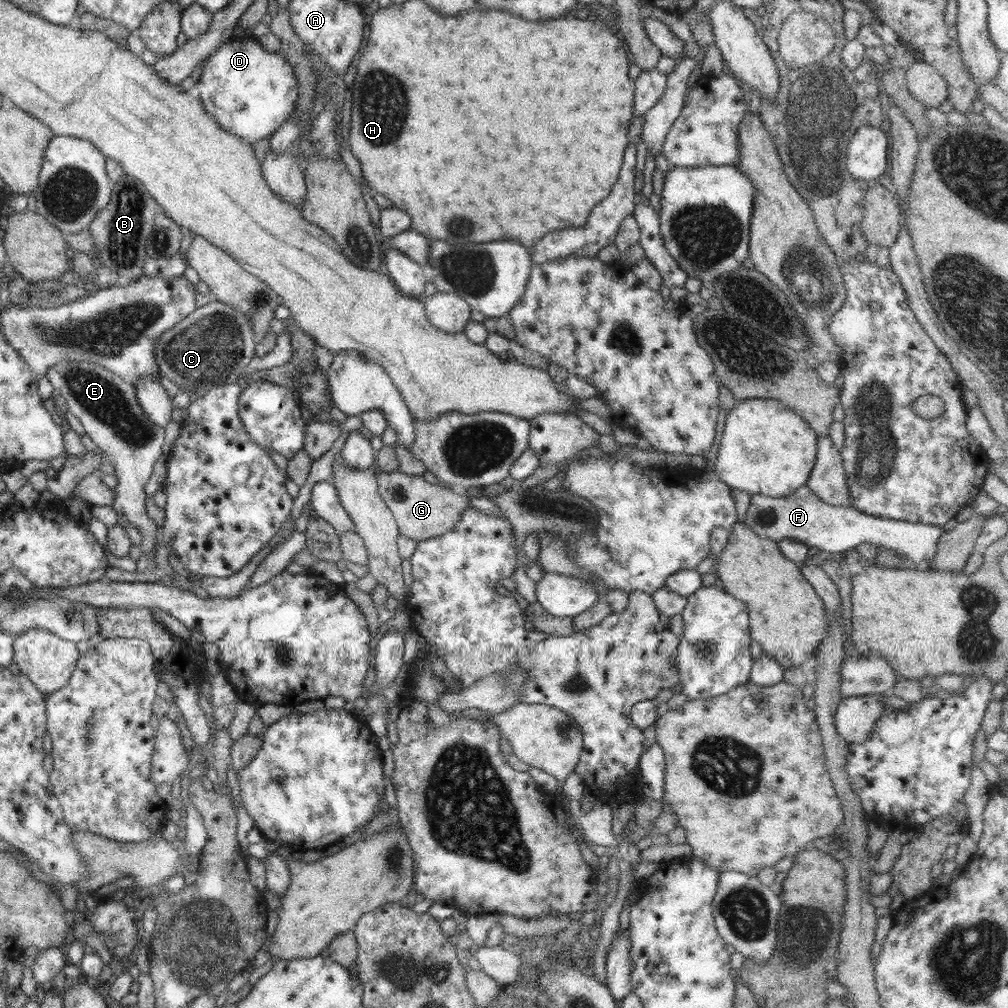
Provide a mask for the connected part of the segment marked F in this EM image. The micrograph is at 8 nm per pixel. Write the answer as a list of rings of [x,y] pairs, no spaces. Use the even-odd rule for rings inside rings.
[[[806,485],[788,497],[752,495],[743,522],[760,538],[776,542],[783,538],[791,538],[824,552],[844,554],[846,550],[855,549],[862,542],[877,544],[888,550],[895,550],[900,559],[907,558],[912,562],[911,567],[927,570],[936,554],[939,538],[944,534],[942,526],[878,518],[863,514],[854,507],[832,506],[817,498]]]

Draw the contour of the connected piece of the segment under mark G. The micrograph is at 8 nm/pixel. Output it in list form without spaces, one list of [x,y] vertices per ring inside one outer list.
[[[375,471],[378,483],[378,493],[382,501],[393,513],[399,528],[399,534],[403,534],[417,543],[435,536],[442,536],[455,527],[464,511],[470,508],[470,491],[453,489],[448,486],[440,486],[425,482],[420,476],[408,476],[400,471],[390,473]]]

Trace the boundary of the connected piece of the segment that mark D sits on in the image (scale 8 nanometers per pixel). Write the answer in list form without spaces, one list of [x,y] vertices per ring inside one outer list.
[[[231,38],[204,64],[199,86],[202,102],[224,130],[242,140],[258,142],[270,136],[296,109],[299,83],[281,52],[266,51],[257,38]]]

